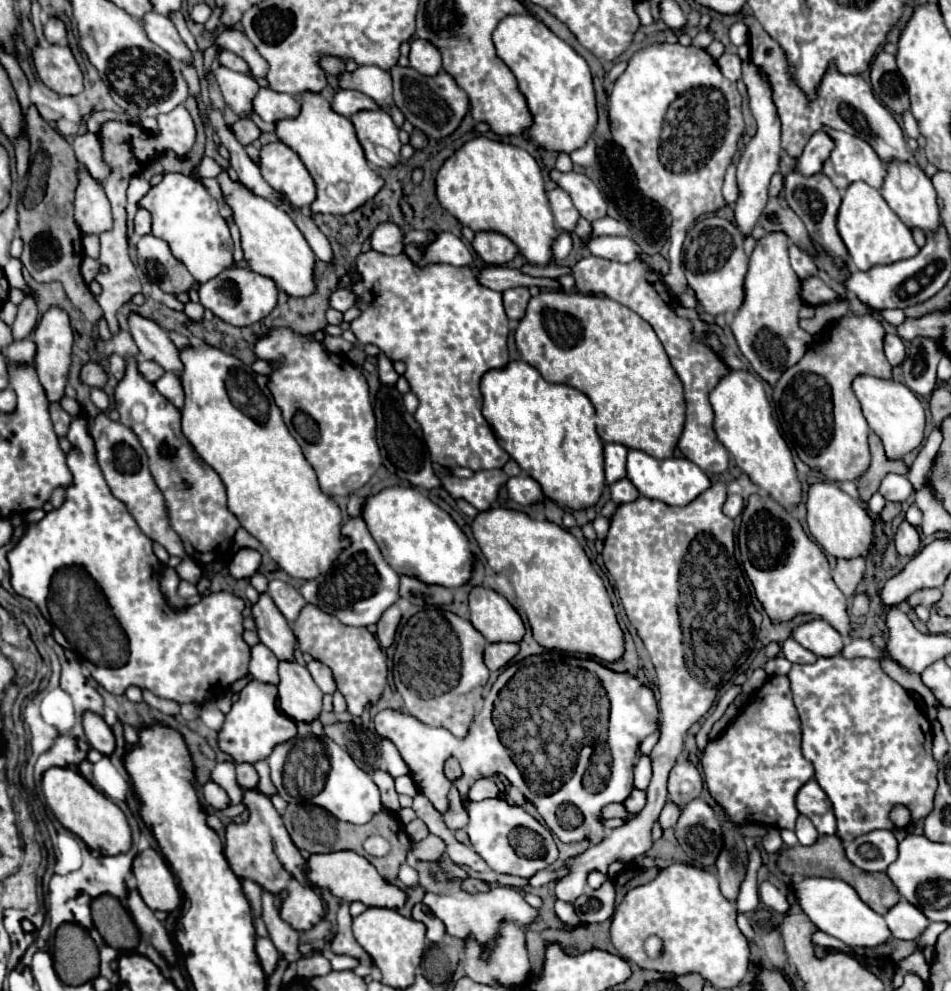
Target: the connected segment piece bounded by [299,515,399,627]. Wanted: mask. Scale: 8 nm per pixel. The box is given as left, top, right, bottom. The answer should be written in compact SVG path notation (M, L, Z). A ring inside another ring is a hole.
M363 515L351 517L343 525L343 535L351 537L351 547L339 555L339 559L333 563L327 575L307 581L299 591L307 603L313 603L323 611L335 615L345 625L367 627L377 623L379 617L385 613L385 609L389 609L399 599L399 575L383 559L379 547L375 545L363 521Z

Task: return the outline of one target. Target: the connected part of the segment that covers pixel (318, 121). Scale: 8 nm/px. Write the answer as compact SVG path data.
M303 93L299 117L279 121L275 133L301 157L317 185L317 197L311 203L313 213L347 215L373 199L385 185L383 177L369 167L351 121L335 113L329 101L319 93Z

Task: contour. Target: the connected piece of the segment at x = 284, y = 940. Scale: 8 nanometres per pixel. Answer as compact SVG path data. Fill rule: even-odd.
M263 891L263 921L277 951L283 957L295 955L299 947L299 933L279 917L279 903L275 901L275 895L267 891Z

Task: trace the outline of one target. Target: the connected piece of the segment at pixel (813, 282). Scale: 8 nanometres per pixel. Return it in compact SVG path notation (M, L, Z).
M811 277L807 281L803 281L803 287L801 287L801 297L807 305L821 305L821 303L831 303L837 299L837 293L827 285L823 283L819 277Z

